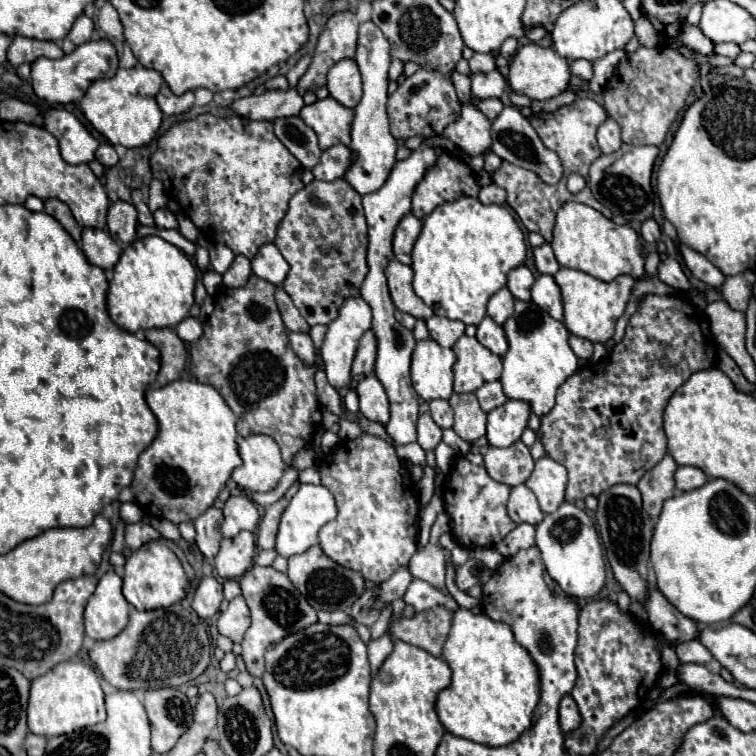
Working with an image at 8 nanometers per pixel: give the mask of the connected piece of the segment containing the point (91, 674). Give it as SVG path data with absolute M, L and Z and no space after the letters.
M69 660L57 664L45 676L39 676L37 680L31 682L27 718L29 718L29 730L45 738L69 734L103 722L105 704L103 704L101 678L91 666L83 664L81 660Z

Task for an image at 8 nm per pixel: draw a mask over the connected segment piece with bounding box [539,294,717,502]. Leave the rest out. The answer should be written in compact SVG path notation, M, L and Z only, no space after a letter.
M645 294L641 298L641 306L639 310L629 318L629 324L627 324L627 332L625 332L625 338L613 348L613 352L609 356L605 356L603 360L595 362L595 364L589 364L585 368L581 368L579 372L575 372L557 392L557 402L553 406L553 410L549 414L545 414L541 418L541 442L547 450L547 454L563 464L569 472L569 484L567 484L567 502L575 502L577 498L587 498L587 496L599 496L603 490L615 486L615 484L637 484L637 480L641 480L641 476L645 472L649 472L649 468L653 468L653 464L657 464L661 460L661 456L667 454L667 436L663 432L663 410L669 402L669 398L673 396L673 392L685 384L685 380L689 380L689 376L693 372L699 372L699 370L709 370L709 368L715 368L717 366L717 350L715 350L715 344L713 344L713 338L711 338L711 330L709 330L709 322L703 314L703 310L695 308L691 302L679 298L679 296L659 296L659 294Z

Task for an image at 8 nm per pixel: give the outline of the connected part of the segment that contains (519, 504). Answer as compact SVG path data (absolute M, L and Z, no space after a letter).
M525 484L511 488L507 510L509 510L509 516L515 524L521 524L521 522L539 524L543 520L543 512L537 504L537 498Z

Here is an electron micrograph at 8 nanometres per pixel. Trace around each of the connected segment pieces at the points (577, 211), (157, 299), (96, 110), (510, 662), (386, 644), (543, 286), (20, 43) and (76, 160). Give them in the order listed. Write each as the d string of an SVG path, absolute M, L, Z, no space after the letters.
M567 202L561 206L557 212L557 222L553 230L553 252L559 262L559 266L565 268L575 268L583 270L603 282L611 282L621 274L629 274L633 278L643 276L643 244L637 236L637 232L623 224L617 226L613 220L605 218L601 212L577 204L577 202Z
M145 236L123 250L113 268L113 280L107 292L107 310L111 320L127 332L149 328L173 328L189 316L193 290L197 282L195 264L173 244L159 236Z
M135 66L131 70L119 68L115 78L97 80L87 90L81 100L81 108L85 118L93 124L97 132L101 132L111 144L121 144L125 148L139 148L149 144L161 126L163 112L157 106L157 92L163 84L163 76L157 70L149 70L143 66Z
M461 608L453 614L453 626L443 648L443 658L453 670L453 676L451 686L439 694L437 714L451 734L485 746L505 746L517 740L531 726L533 710L539 702L539 670L529 652L517 644L509 624L489 620L483 612L473 614L471 610Z
M385 632L379 640L371 640L369 642L369 662L371 662L371 672L375 676L375 672L379 670L379 666L383 664L383 660L391 654L393 650L393 642L391 642L391 634Z
M539 276L535 280L531 288L531 300L555 320L563 320L563 298L553 276Z
M15 36L9 52L7 52L7 60L13 66L19 66L23 62L33 62L37 58L61 58L63 50L57 42L43 42L43 40L33 40L33 38L25 38L25 36Z
M49 108L43 114L43 128L51 132L61 146L61 156L69 164L87 164L93 160L99 142L89 134L89 130L67 110Z

